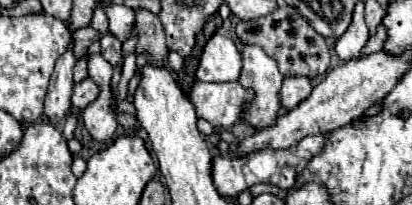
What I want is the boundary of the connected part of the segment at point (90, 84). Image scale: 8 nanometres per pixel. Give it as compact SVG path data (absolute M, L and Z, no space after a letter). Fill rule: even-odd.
M87 78L87 80L83 80L83 82L79 82L79 84L73 86L73 96L71 96L73 108L83 110L93 100L97 100L97 96L99 96L99 86L91 78Z

